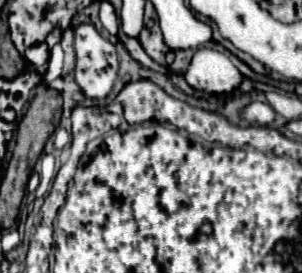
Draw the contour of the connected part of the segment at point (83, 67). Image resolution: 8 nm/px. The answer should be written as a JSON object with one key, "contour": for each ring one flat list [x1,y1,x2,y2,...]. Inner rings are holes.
{"contour":[[80,25,74,31,76,83,90,99,104,99,116,81,118,55,94,25]]}

